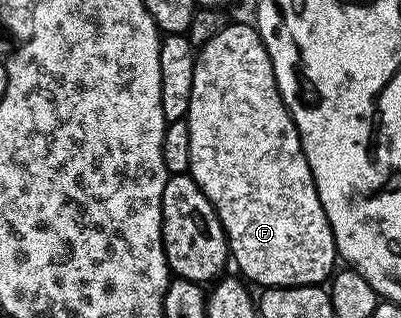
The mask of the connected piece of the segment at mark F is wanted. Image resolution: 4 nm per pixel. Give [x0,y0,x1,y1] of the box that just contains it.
[187,22,339,289]

